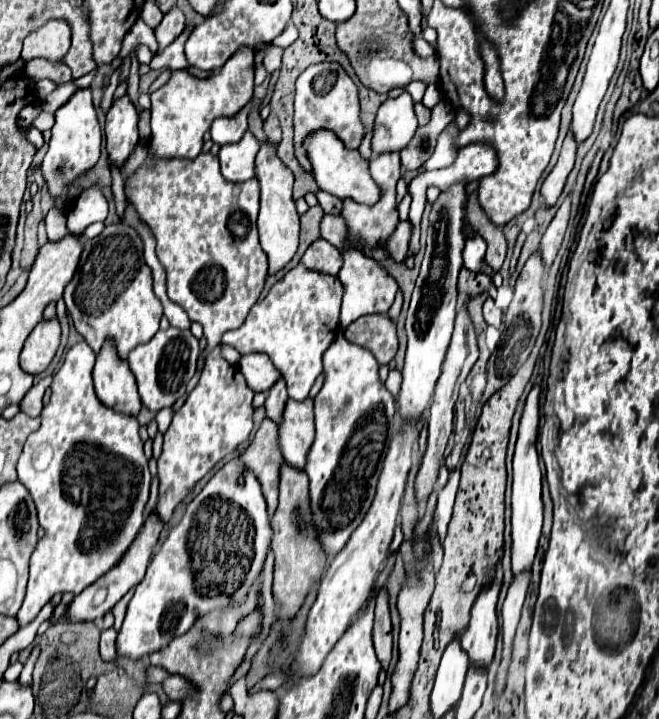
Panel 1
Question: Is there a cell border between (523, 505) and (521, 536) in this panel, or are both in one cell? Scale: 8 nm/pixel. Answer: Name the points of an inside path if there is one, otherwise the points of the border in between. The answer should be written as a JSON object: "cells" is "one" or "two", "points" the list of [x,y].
{"cells":"one","points":[[520,521]]}

